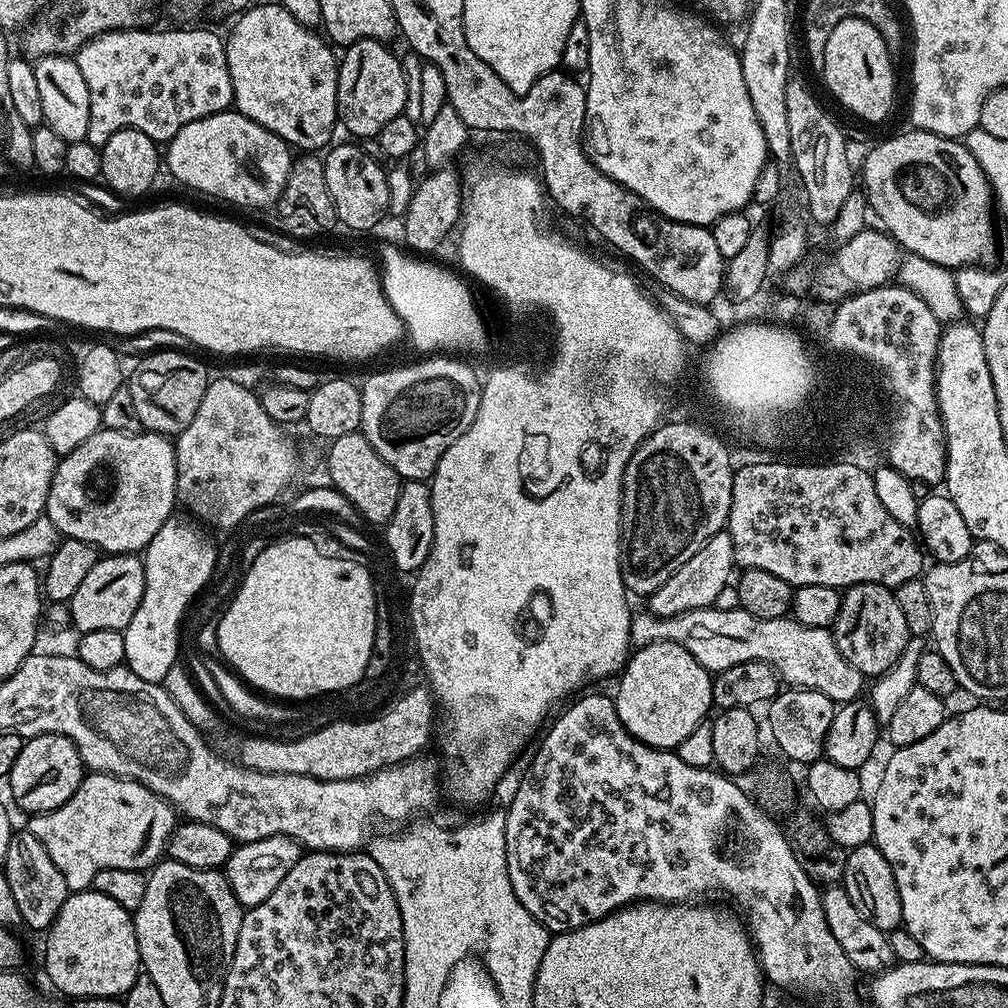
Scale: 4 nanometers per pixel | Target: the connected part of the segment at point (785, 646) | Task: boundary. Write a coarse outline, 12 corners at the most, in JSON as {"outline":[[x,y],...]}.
{"outline":[[715,606],[637,611],[632,644],[681,644],[715,674],[766,662],[837,705],[865,677],[827,628]]}

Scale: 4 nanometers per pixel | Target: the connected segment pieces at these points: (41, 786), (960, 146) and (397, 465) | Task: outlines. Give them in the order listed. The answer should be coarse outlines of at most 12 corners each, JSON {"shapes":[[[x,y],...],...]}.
{"shapes":[[[62,734],[27,737],[8,771],[11,803],[53,812],[86,769]],[[907,130],[862,191],[905,253],[996,252],[992,187],[959,139]],[[432,354],[363,381],[364,437],[427,481],[470,430],[481,377]]]}

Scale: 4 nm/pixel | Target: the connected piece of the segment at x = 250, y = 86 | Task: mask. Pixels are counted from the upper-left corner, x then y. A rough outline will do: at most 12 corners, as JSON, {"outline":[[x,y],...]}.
{"outline":[[279,2],[224,41],[235,111],[316,154],[338,56]]}

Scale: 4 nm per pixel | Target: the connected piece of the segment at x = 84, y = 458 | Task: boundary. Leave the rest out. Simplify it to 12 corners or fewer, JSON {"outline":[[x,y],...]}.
{"outline":[[101,427],[59,457],[61,537],[140,554],[177,504],[175,443]]}

